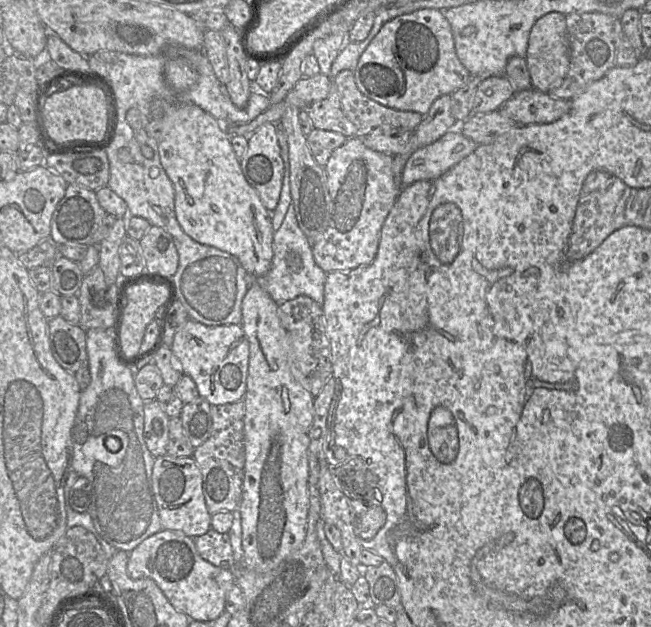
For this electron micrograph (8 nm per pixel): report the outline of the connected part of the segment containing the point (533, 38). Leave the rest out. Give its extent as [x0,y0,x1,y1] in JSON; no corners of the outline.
[524,12,570,93]

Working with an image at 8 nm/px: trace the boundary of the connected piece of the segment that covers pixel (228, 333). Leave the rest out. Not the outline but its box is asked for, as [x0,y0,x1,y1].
[171,319,249,405]

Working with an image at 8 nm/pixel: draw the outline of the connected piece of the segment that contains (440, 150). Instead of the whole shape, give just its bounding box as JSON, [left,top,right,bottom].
[400,128,478,186]

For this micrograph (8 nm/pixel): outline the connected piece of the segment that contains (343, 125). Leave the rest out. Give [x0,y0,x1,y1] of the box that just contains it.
[302,81,357,138]

